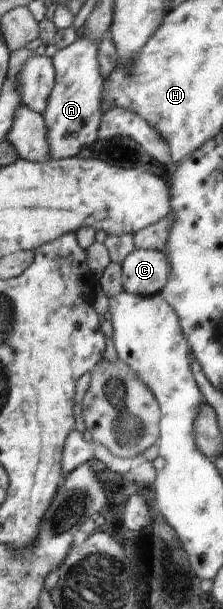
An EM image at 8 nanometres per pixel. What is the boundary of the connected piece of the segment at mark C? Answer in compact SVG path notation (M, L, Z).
M134 249L122 265L123 290L128 294L152 296L168 284L168 270L172 264L163 252Z

